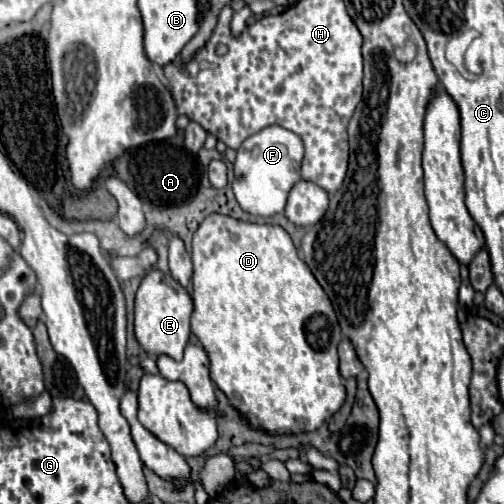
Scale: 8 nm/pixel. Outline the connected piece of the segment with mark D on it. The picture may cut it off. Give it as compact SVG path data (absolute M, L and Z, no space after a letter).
M210 213L196 229L192 239L192 263L194 263L194 277L192 277L192 333L198 337L200 345L208 353L210 359L210 377L212 381L228 395L232 405L238 411L244 411L250 419L252 427L262 427L272 433L288 433L288 431L314 431L318 429L326 419L330 419L344 403L346 389L342 385L342 377L338 373L338 343L342 339L342 331L338 327L332 303L328 301L328 295L308 269L308 265L298 257L298 251L290 239L290 235L280 225L270 223L250 223L240 221L222 213Z

